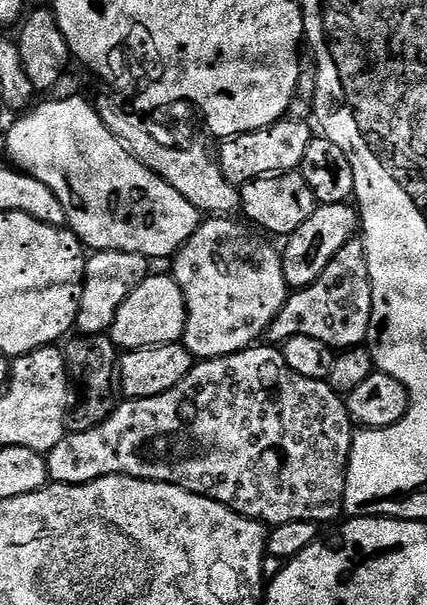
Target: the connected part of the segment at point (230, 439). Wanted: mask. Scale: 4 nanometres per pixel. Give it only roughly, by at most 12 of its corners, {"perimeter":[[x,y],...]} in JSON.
{"perimeter":[[276,345],[47,455],[269,528],[342,517],[355,423]]}

